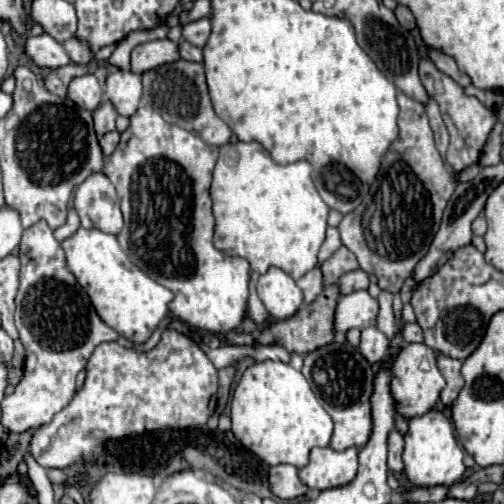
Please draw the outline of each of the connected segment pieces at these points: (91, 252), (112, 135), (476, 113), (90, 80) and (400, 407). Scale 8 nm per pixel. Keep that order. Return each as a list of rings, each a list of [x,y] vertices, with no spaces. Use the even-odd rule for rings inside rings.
[[[78,228],[76,234],[62,242],[62,250],[66,254],[68,270],[90,296],[98,316],[118,334],[134,340],[136,344],[144,344],[160,320],[168,316],[168,302],[172,300],[172,292],[150,280],[138,266],[134,266],[124,250],[120,250],[116,236],[104,234],[96,228]]]
[[[114,130],[114,132],[108,132],[108,134],[104,134],[102,136],[102,140],[100,140],[100,146],[102,146],[102,152],[104,152],[104,156],[108,156],[108,154],[112,154],[112,150],[118,146],[118,140],[120,140],[120,134]]]
[[[428,58],[420,60],[420,80],[422,80],[426,92],[430,94],[430,98],[434,98],[438,102],[442,120],[444,120],[448,134],[450,134],[450,146],[448,146],[446,162],[448,162],[448,166],[452,166],[454,172],[462,172],[464,168],[478,162],[478,156],[482,154],[486,138],[492,132],[492,126],[496,122],[496,112],[486,108],[476,96],[466,96],[464,88],[460,84],[456,84],[450,76],[442,74],[434,66],[434,62]]]
[[[84,74],[84,76],[74,78],[68,84],[68,98],[72,102],[76,102],[80,108],[86,108],[90,112],[96,110],[96,106],[100,106],[100,102],[102,102],[102,88],[100,88],[96,76]]]
[[[404,344],[400,354],[394,360],[392,374],[394,376],[390,382],[390,392],[394,398],[394,406],[396,406],[396,412],[406,420],[432,410],[440,398],[442,388],[446,386],[446,380],[436,366],[436,354],[426,344]]]

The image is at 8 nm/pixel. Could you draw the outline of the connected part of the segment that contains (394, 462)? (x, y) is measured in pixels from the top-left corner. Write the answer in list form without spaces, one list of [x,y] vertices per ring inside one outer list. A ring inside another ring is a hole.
[[[392,430],[388,436],[388,468],[392,472],[402,472],[402,450],[404,450],[404,436],[398,430]]]

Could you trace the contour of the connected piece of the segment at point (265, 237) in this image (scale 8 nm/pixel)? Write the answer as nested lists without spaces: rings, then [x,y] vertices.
[[[236,142],[222,146],[210,188],[212,212],[216,220],[214,246],[224,254],[238,254],[246,258],[250,268],[258,274],[264,274],[270,266],[284,270],[294,280],[310,272],[318,264],[318,250],[326,236],[326,220],[330,210],[320,198],[310,174],[310,162],[300,160],[286,166],[276,164],[258,142]]]

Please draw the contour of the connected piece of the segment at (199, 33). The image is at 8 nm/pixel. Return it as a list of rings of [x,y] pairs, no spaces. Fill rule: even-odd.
[[[200,18],[200,20],[188,22],[184,26],[184,30],[182,30],[184,40],[188,40],[190,44],[194,44],[198,48],[204,48],[206,46],[208,34],[210,34],[210,20],[208,18]]]

